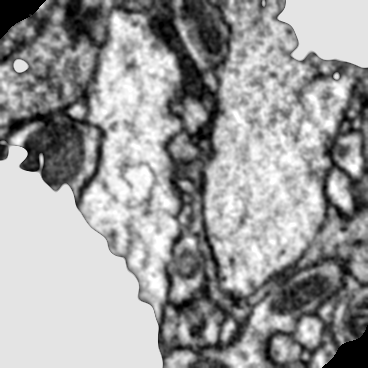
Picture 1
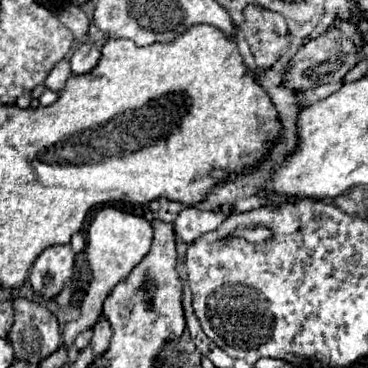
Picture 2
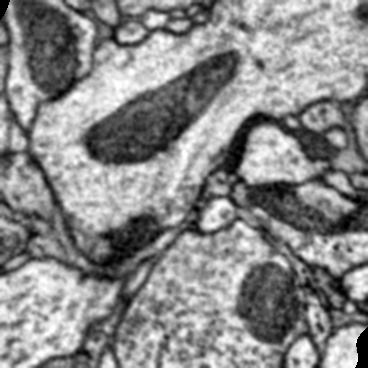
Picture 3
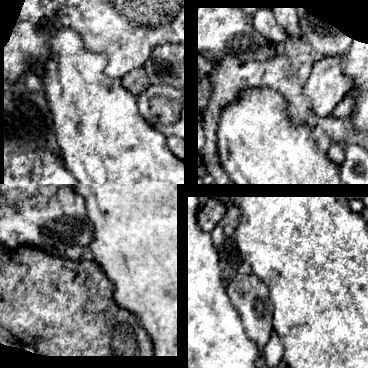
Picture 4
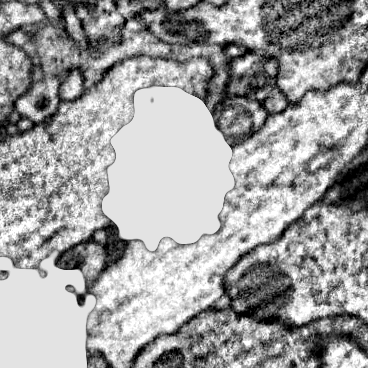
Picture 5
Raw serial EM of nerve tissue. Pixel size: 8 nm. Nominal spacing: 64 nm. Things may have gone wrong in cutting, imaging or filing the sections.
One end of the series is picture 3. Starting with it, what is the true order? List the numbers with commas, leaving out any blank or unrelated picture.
3, 2, 1, 5, 4

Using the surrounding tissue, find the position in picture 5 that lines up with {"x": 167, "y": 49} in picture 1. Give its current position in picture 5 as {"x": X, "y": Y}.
{"x": 108, "y": 297}

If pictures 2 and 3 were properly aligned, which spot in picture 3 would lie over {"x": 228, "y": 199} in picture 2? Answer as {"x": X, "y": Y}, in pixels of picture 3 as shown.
{"x": 172, "y": 229}

